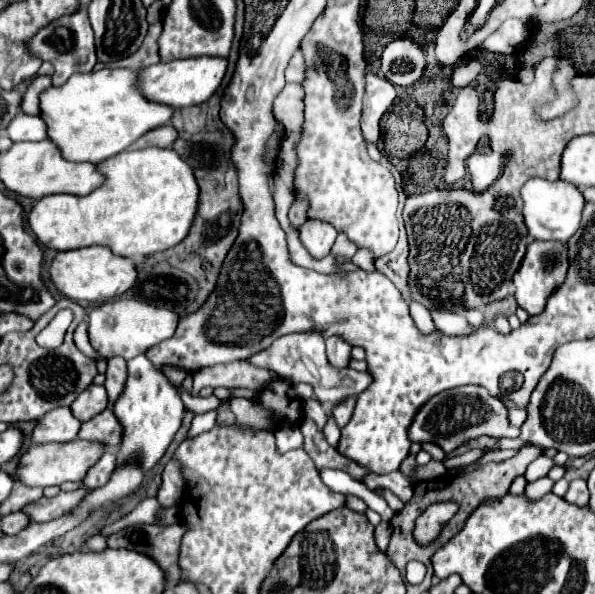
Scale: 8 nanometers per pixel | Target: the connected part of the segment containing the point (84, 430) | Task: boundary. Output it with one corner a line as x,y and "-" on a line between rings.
110,408
94,416
92,420
84,422
80,428
78,438
84,440
98,440
106,444
106,448
116,448
120,446
120,424
116,422
116,416

